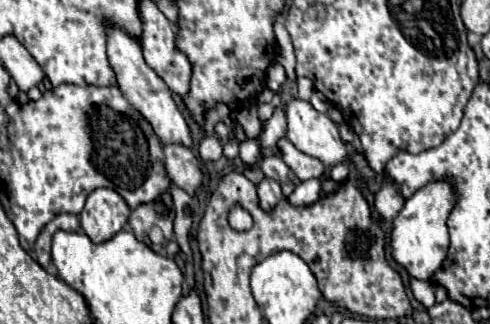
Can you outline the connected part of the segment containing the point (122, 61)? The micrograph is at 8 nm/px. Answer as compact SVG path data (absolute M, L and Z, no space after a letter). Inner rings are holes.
M106 24L106 34L108 34L108 60L116 72L118 88L122 90L124 98L150 122L162 144L180 142L182 146L192 148L192 132L190 132L188 116L184 114L182 104L174 98L168 86L160 82L160 76L144 62L140 44L134 38L126 36L120 28L114 28L112 24Z

